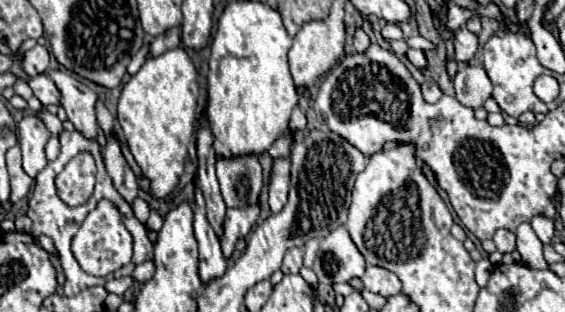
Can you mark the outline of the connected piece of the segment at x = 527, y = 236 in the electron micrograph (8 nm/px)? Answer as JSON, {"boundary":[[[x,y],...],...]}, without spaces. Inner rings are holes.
{"boundary":[[[521,223],[517,227],[517,251],[521,253],[521,259],[531,269],[547,269],[549,263],[543,257],[543,243],[535,235],[533,227],[529,223]]]}

